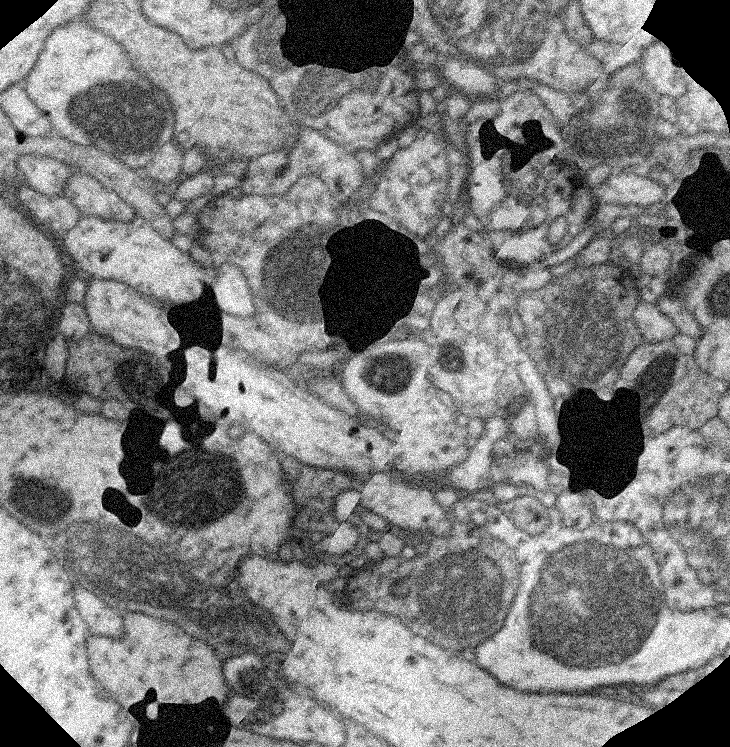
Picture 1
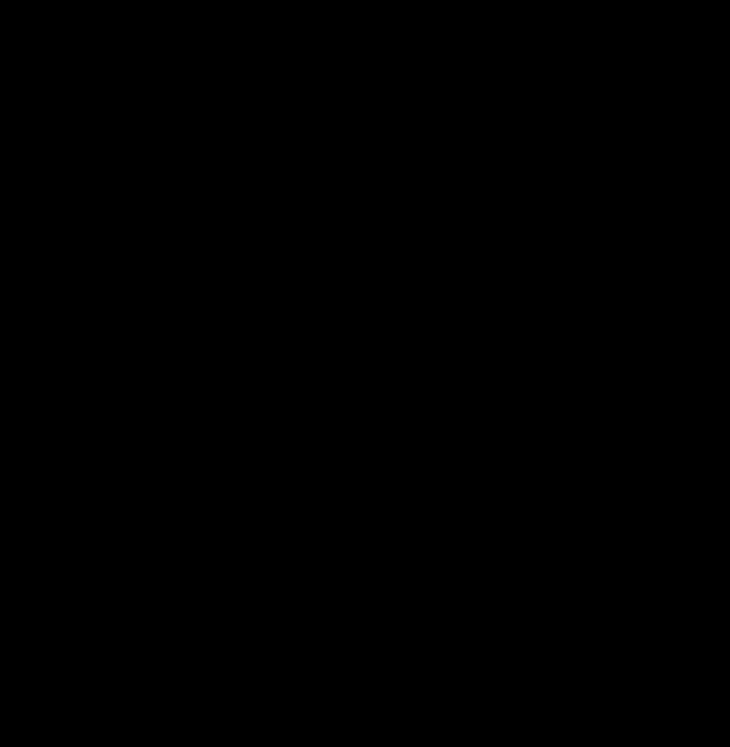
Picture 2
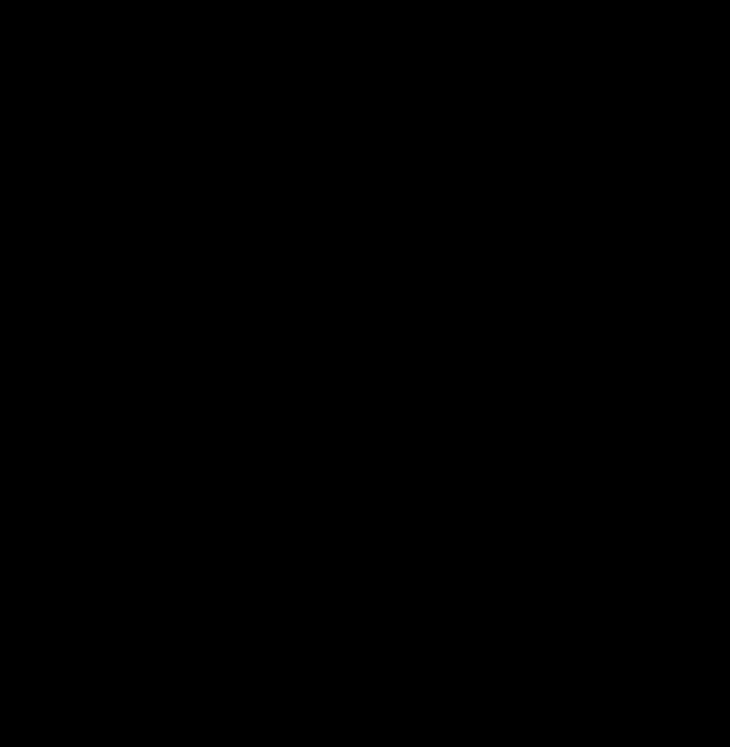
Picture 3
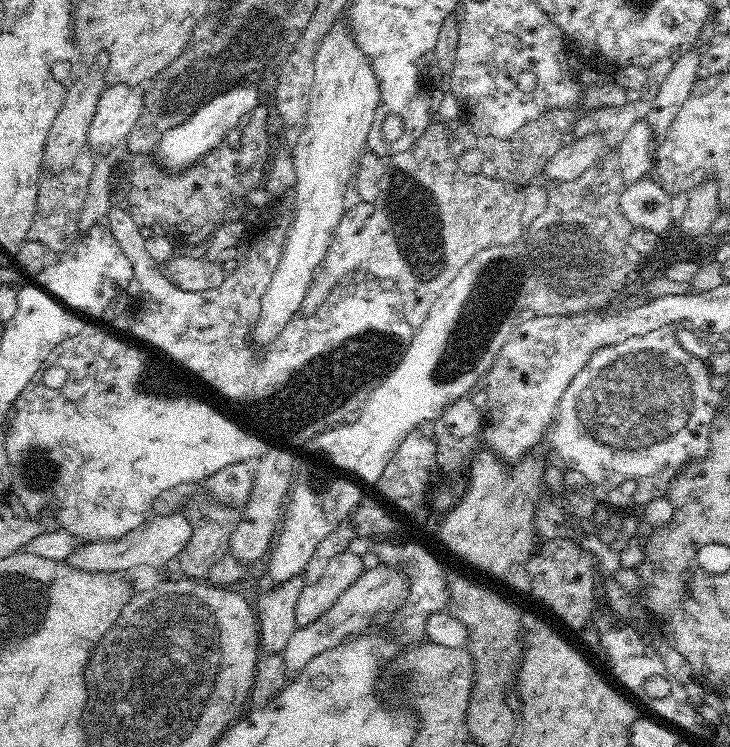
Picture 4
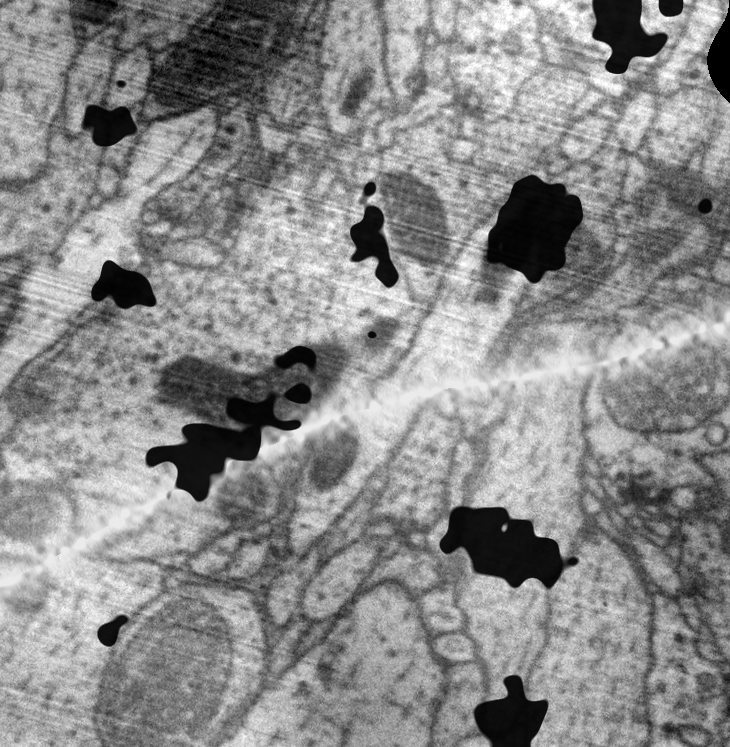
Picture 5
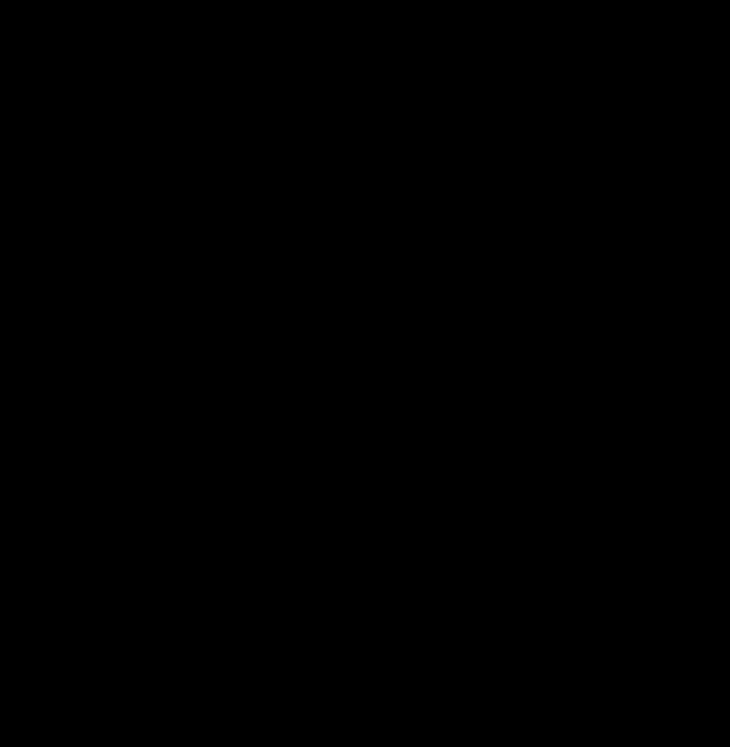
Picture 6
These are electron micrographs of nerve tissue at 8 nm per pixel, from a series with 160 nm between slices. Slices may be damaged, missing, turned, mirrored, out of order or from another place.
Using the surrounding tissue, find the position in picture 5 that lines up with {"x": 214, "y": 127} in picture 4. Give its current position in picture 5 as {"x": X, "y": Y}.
{"x": 213, "y": 119}

